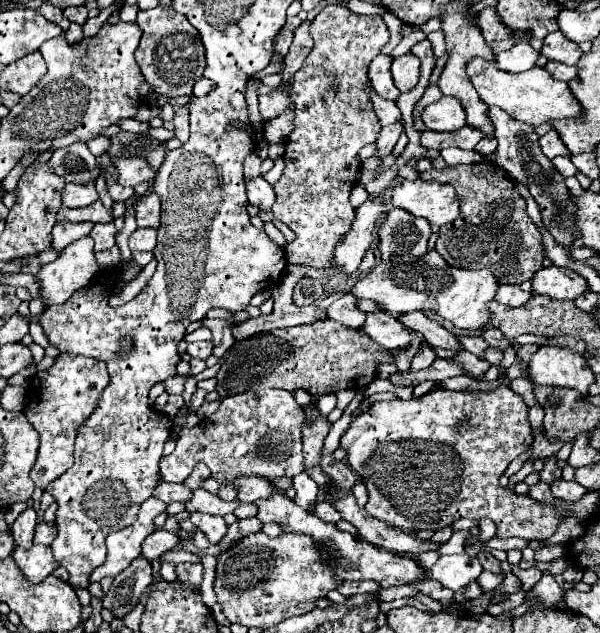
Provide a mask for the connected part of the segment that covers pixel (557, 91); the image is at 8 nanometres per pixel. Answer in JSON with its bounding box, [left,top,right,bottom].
[466,58,582,126]

